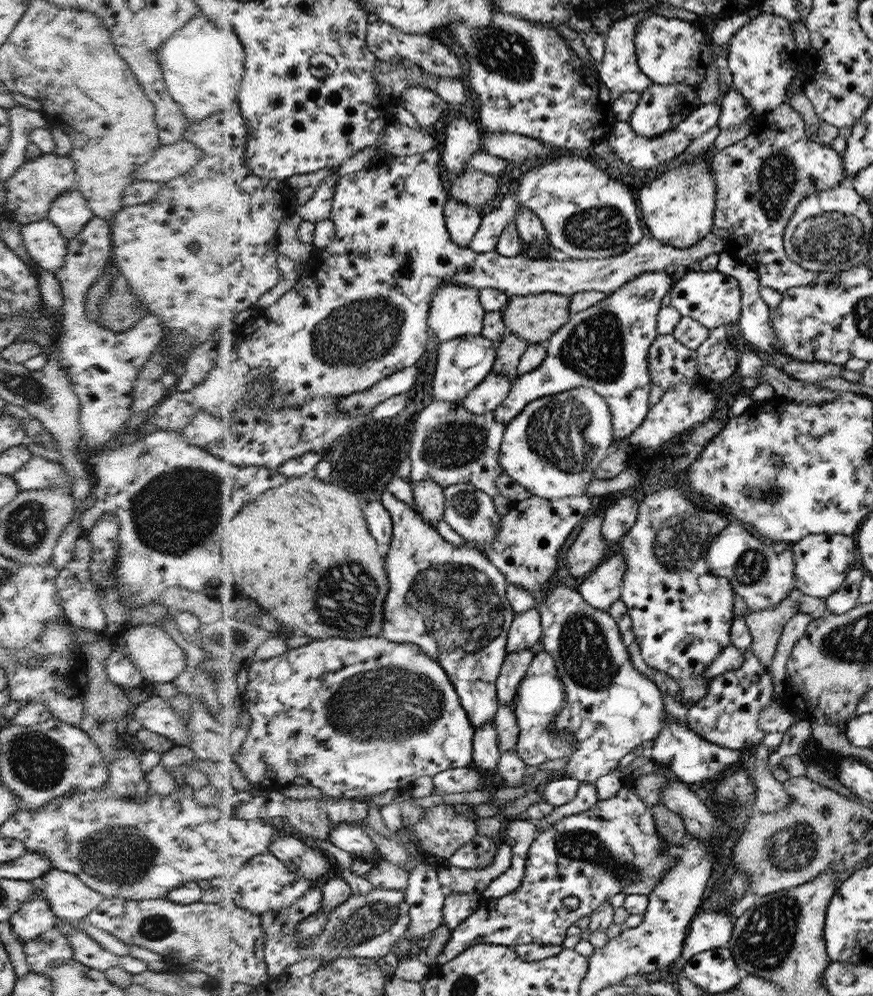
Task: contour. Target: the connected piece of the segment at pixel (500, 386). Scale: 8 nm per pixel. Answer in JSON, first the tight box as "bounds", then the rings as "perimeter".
{"bounds":[462,372,512,414],"perimeter":[[[492,372],[462,403],[474,414],[487,414],[500,407],[512,390],[512,380],[505,374]]]}

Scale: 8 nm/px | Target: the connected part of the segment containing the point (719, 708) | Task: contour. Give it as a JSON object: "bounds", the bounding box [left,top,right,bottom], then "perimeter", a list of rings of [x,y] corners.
{"bounds":[687,648,777,749],"perimeter":[[[751,648],[743,650],[744,662],[731,671],[716,675],[710,682],[710,692],[688,708],[687,727],[712,744],[738,749],[760,743],[765,732],[759,725],[763,710],[777,697],[772,686],[772,675]]]}

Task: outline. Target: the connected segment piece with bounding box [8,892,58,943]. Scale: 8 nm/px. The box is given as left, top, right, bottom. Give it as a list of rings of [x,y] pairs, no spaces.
[[[39,892],[22,904],[8,921],[12,932],[22,943],[26,943],[56,927],[58,918],[50,908],[48,901],[43,898],[43,894]]]

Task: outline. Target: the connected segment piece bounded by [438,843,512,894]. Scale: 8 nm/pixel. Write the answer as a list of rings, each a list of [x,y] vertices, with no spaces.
[[[503,843],[496,853],[494,862],[486,868],[466,869],[453,865],[440,867],[439,873],[442,884],[448,891],[458,893],[480,893],[498,875],[504,874],[511,865],[512,849]]]

